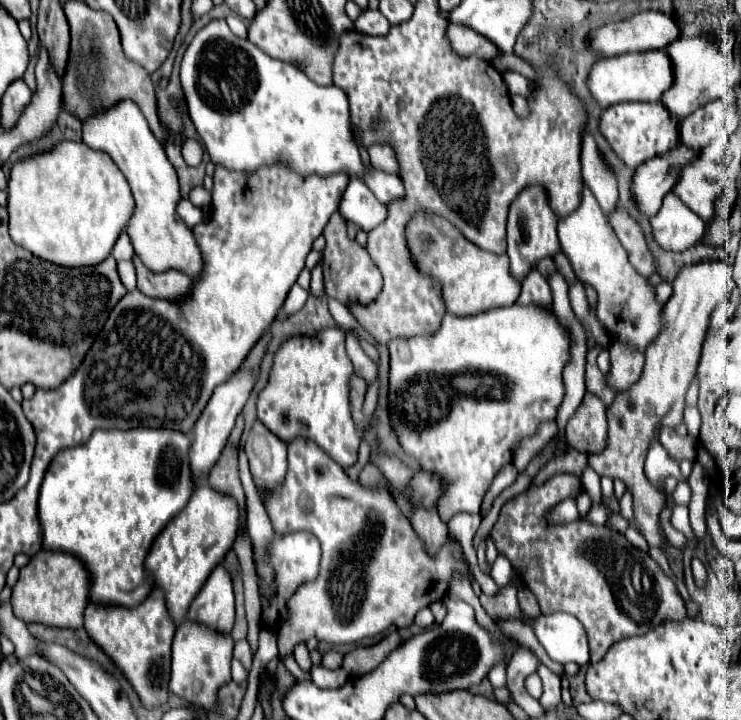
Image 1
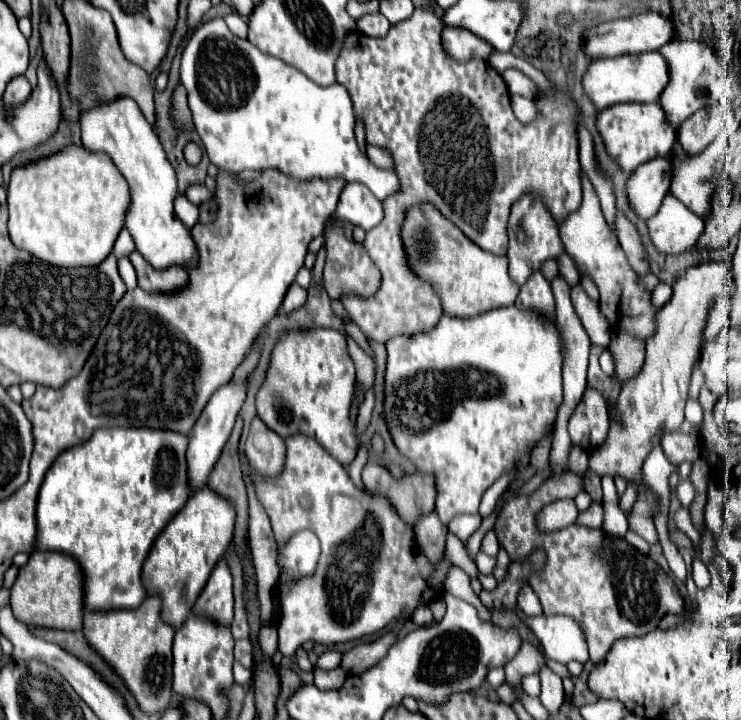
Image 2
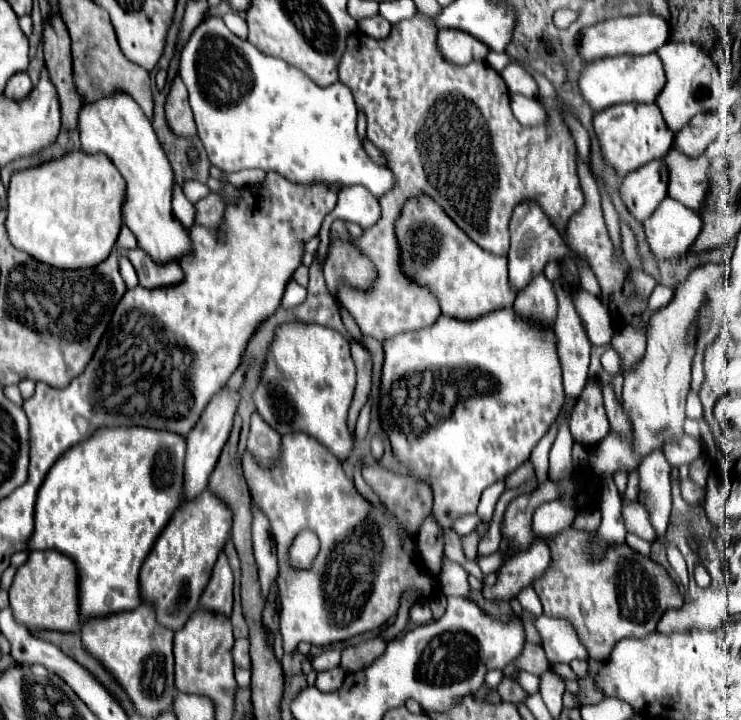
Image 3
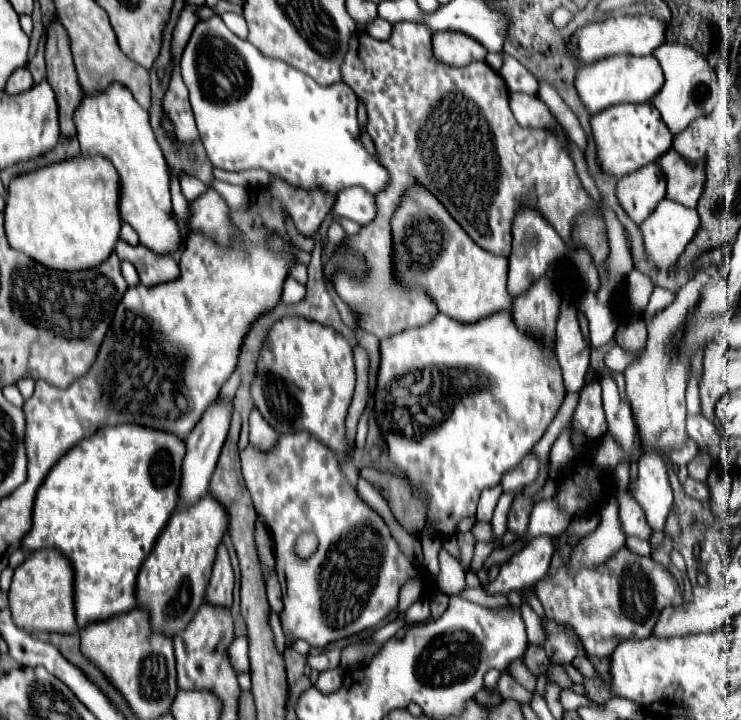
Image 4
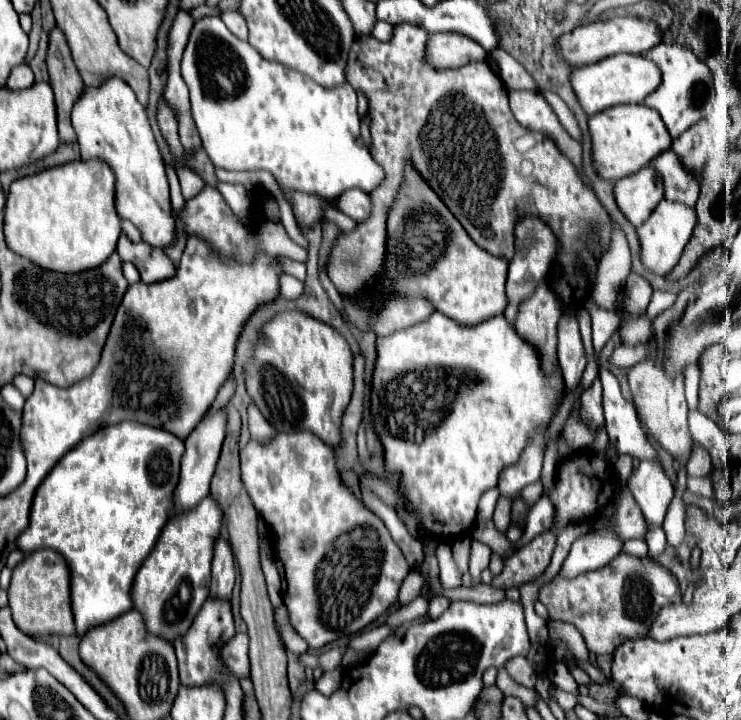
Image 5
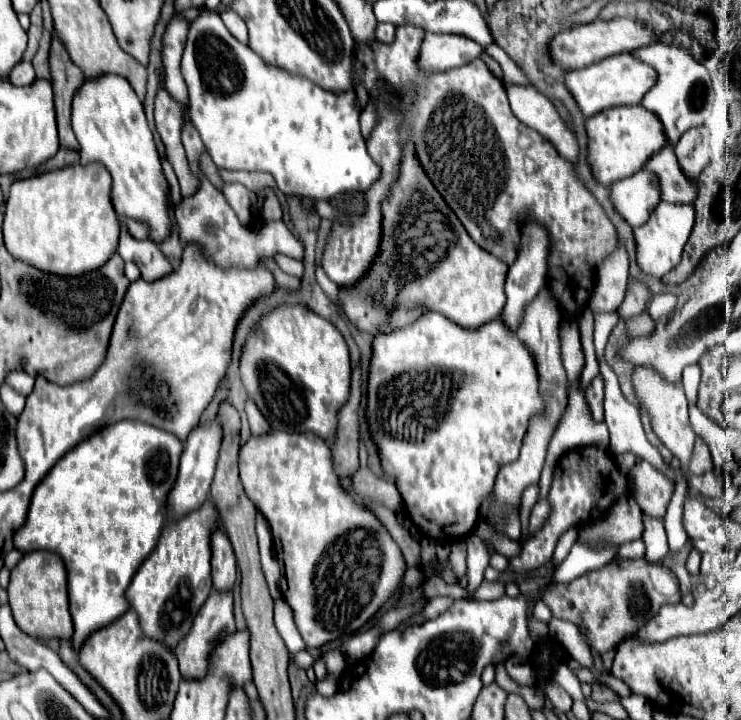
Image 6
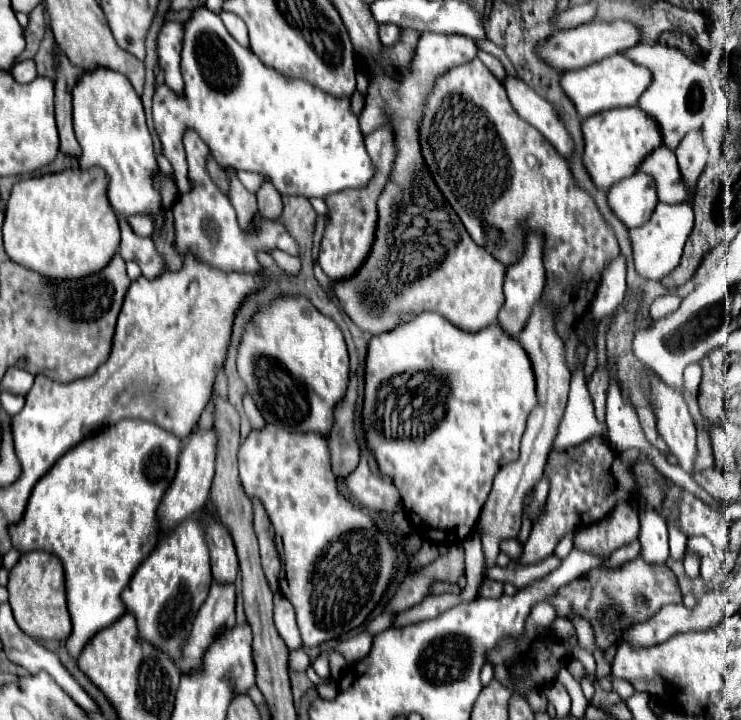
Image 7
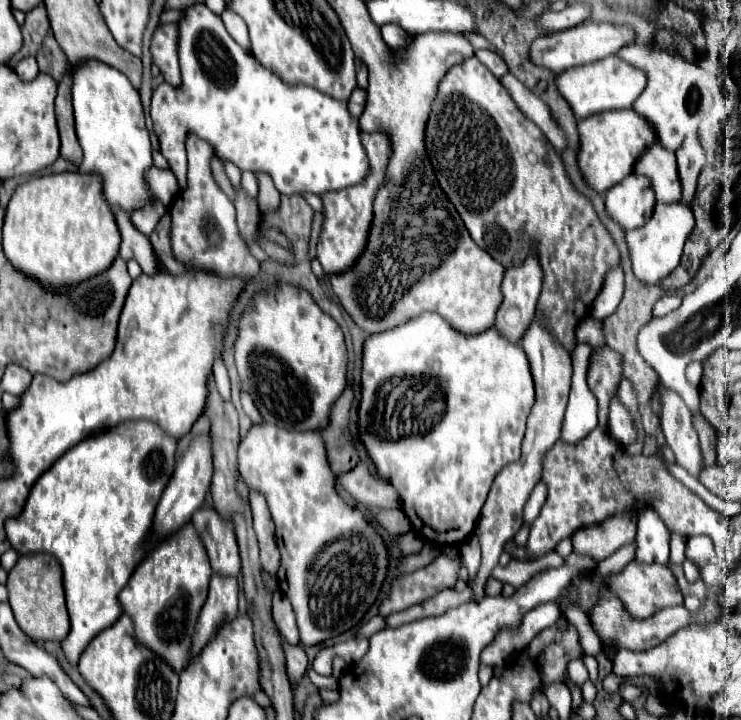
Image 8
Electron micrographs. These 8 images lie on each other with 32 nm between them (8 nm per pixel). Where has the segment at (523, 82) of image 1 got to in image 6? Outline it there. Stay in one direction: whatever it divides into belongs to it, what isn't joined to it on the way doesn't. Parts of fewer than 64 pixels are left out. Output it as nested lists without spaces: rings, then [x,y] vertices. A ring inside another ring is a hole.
[[[496,44],[486,48],[486,54],[490,54],[494,60],[498,60],[498,64],[502,66],[502,80],[504,84],[516,84],[516,86],[530,86],[530,80],[526,78],[524,70]]]

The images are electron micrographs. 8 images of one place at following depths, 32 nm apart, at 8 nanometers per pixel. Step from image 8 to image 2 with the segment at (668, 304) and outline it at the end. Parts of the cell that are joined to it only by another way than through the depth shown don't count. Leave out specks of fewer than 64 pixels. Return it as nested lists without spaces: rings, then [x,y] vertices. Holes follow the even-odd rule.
[[[660,282],[660,284],[654,288],[654,292],[652,292],[652,302],[654,302],[654,306],[662,308],[662,306],[670,300],[670,296],[672,296],[672,286]]]

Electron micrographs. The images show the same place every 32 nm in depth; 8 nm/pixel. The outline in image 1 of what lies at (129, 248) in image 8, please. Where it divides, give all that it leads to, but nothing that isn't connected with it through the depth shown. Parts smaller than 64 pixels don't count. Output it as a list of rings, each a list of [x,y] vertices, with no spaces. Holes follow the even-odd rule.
[[[136,256],[134,264],[138,272],[138,290],[150,298],[180,302],[192,292],[192,282],[188,282],[186,276],[180,276],[180,272],[164,272],[164,274],[148,272],[148,268],[144,268],[140,260],[136,260]]]

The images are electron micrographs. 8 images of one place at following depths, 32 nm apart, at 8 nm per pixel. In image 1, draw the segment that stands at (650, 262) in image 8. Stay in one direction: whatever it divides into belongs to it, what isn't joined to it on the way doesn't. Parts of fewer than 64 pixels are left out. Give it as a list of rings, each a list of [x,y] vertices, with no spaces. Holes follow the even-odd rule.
[[[670,192],[658,214],[650,220],[656,242],[662,248],[682,252],[694,246],[706,232],[706,222],[696,216],[674,192]]]

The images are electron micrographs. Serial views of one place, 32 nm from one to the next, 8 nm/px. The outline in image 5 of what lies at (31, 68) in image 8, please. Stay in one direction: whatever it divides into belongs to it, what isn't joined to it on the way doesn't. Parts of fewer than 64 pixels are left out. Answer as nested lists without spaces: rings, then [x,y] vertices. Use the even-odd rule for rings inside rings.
[[[20,64],[12,70],[6,86],[8,90],[22,90],[22,88],[30,88],[34,84],[34,74],[30,70],[28,64]]]

